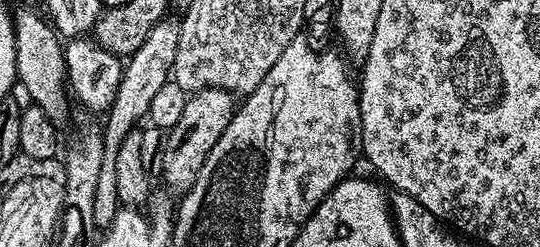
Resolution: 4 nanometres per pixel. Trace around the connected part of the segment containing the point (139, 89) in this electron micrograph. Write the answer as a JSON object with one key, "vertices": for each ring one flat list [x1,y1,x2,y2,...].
{"vertices":[[165,18,150,30,146,42,134,50,132,56,127,57,120,73,118,82,118,94,114,102,108,107,102,135,104,138,104,153,102,154,102,171,98,173,98,191,94,193,94,222,97,229,103,230,114,222,116,213,121,207,120,195,118,194,118,174,116,163,118,162,118,150,124,141,124,135,129,130,137,127,139,120,143,121,150,110,150,102,158,94,161,86,172,79,172,67,174,66,174,54,178,54,178,34,180,25,172,18]]}

